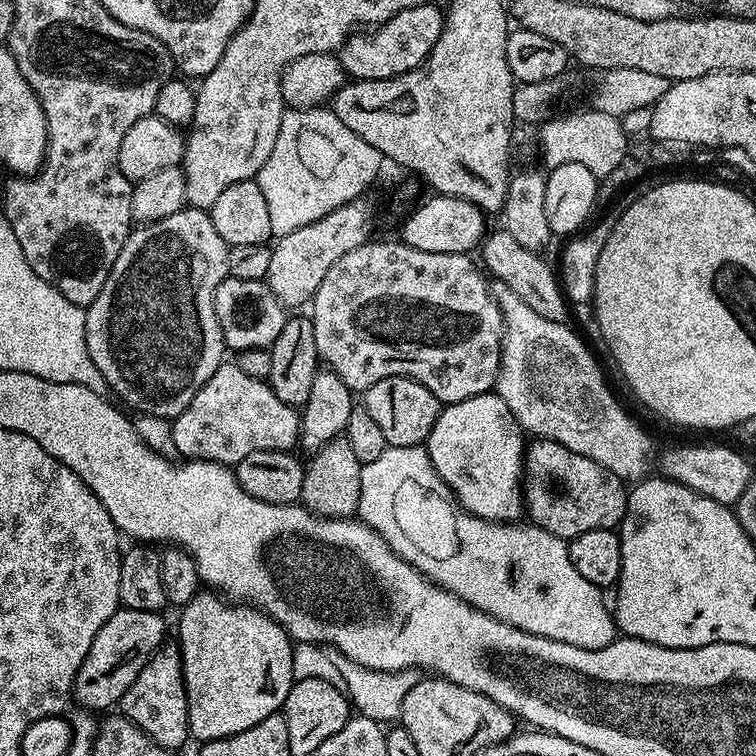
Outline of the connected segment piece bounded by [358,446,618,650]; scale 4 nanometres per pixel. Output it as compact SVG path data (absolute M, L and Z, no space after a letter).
M402 446L401 448L388 448L382 454L378 454L378 458L374 458L374 462L363 465L360 473L362 474L362 494L360 495L358 509L359 519L363 520L368 527L376 531L385 540L390 546L390 550L394 550L394 554L398 554L407 564L418 569L427 580L431 580L432 583L437 584L440 588L445 588L448 592L453 592L455 596L462 598L470 606L490 614L518 630L538 634L542 638L566 642L570 646L578 646L582 650L598 650L617 639L618 629L613 613L610 611L609 605L608 608L604 605L605 593L601 589L595 588L590 582L586 582L586 578L582 578L582 574L578 574L578 569L575 568L574 562L570 562L568 541L560 536L550 534L544 528L537 528L531 522L483 520L474 514L470 514L465 508L460 507L460 503L456 501L455 496L452 495L450 489L442 482L440 475L434 470L434 466L428 457L427 447Z

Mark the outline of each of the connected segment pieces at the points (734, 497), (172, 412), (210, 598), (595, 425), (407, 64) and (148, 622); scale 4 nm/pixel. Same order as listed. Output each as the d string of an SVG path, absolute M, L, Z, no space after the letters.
M696 444L693 448L672 448L661 456L659 453L659 475L665 480L678 482L706 498L714 498L714 502L734 506L742 498L746 486L754 479L754 472L751 462L744 457L747 455L733 448L727 448L724 444Z
M186 206L153 224L133 227L118 258L114 258L106 286L84 313L86 346L94 366L106 378L111 395L121 405L129 404L133 413L175 418L190 406L194 394L214 370L225 363L226 345L216 317L214 294L220 281L228 276L229 247L222 234L214 230L212 217L205 209Z
M201 590L188 604L179 609L180 640L184 689L188 703L188 731L196 742L207 742L242 734L250 726L258 726L262 718L277 715L290 694L292 677L292 651L294 641L284 627L271 616L239 602L229 602L212 590Z
M497 283L494 288L496 297L496 305L500 308L501 314L504 316L504 341L500 347L500 369L498 370L498 378L496 379L495 393L502 398L502 402L506 402L506 406L510 406L510 410L514 414L514 418L519 422L521 428L529 437L539 438L542 440L553 440L562 446L566 446L570 450L574 450L574 454L582 454L586 458L590 458L594 462L598 462L598 466L602 466L606 470L610 470L610 474L614 474L618 479L625 482L636 482L641 478L649 475L648 467L653 467L654 452L652 456L652 440L644 433L644 428L638 421L632 420L633 413L629 411L623 404L620 405L616 401L614 393L608 389L608 384L604 381L604 372L600 369L598 361L592 357L592 352L587 348L589 345L585 343L579 335L575 336L570 329L564 324L555 324L548 316L543 316L539 307L522 302L522 298L518 298L518 294L514 294L514 290L510 290L505 284Z
M421 2L394 14L394 18L375 30L357 31L338 50L345 73L353 80L385 80L414 70L434 50L434 42L442 34L444 17L438 5Z
M121 606L113 616L106 618L106 626L94 634L94 642L90 642L90 650L86 650L86 658L72 683L75 703L80 703L77 705L88 710L112 710L119 705L134 678L142 674L153 654L166 643L162 617L160 612L130 610Z

